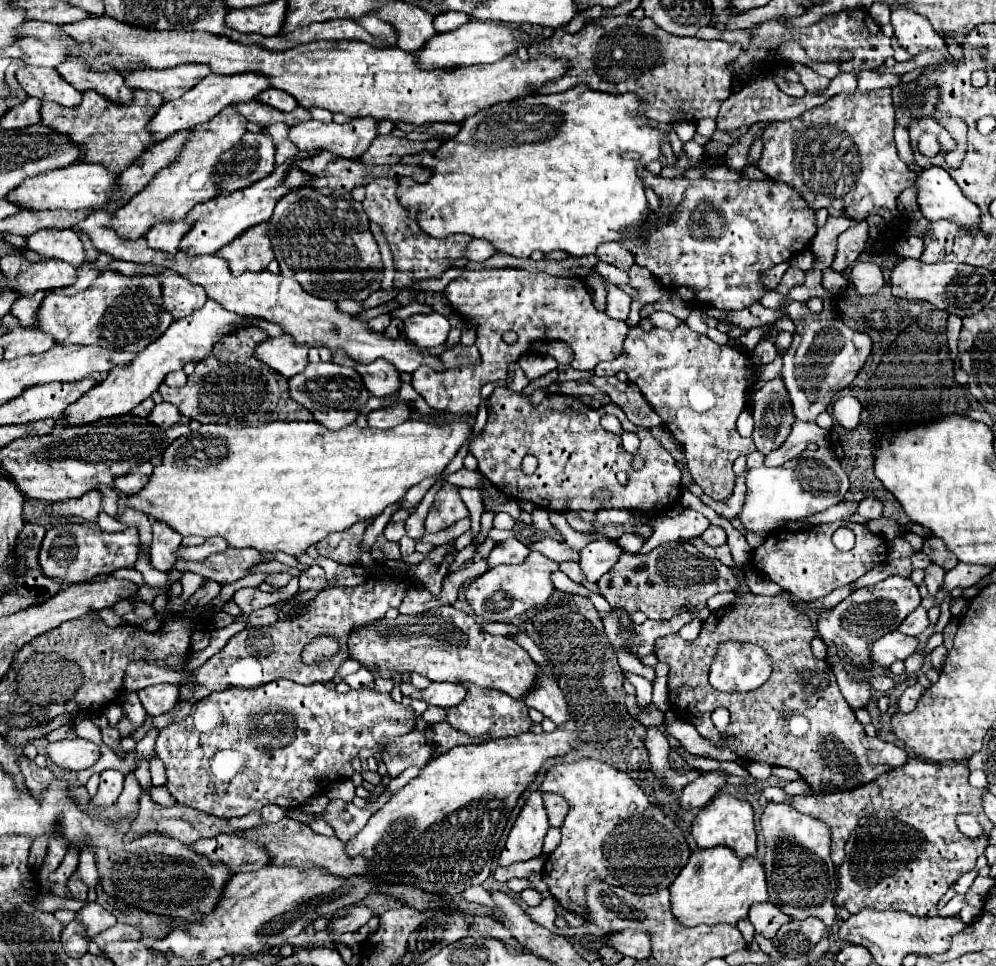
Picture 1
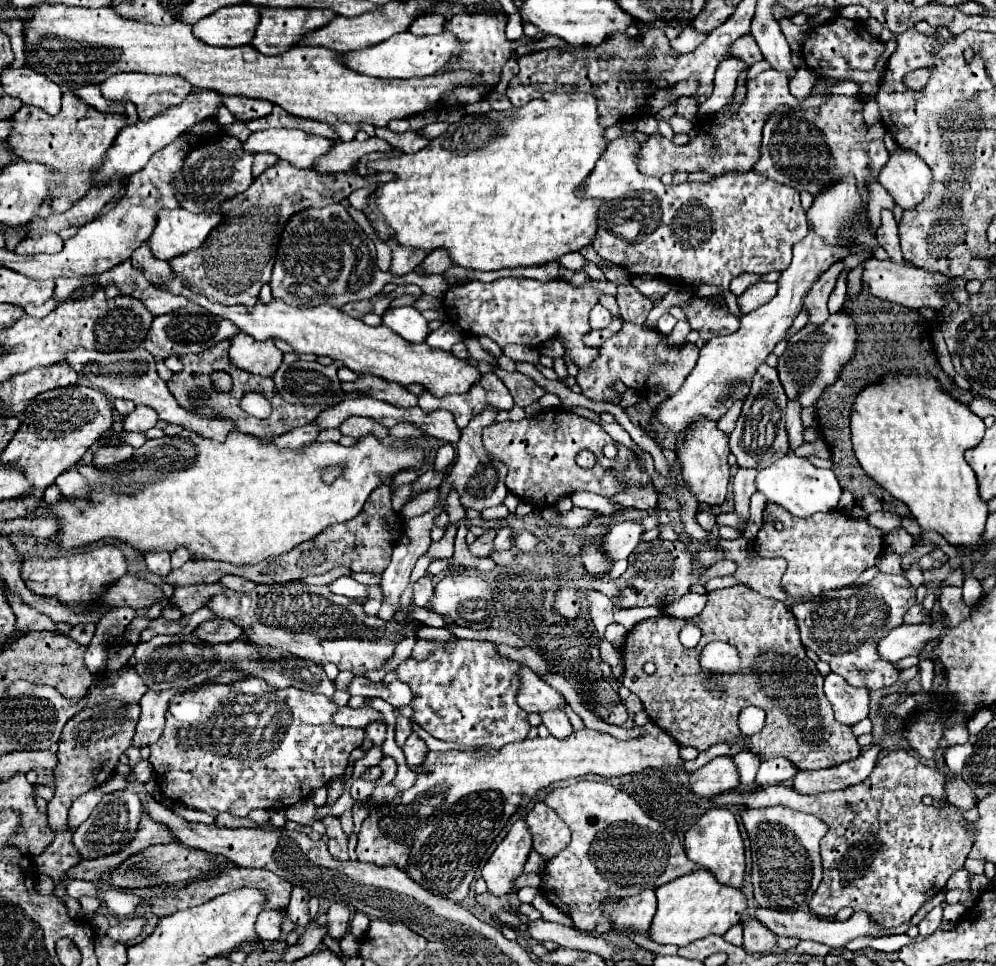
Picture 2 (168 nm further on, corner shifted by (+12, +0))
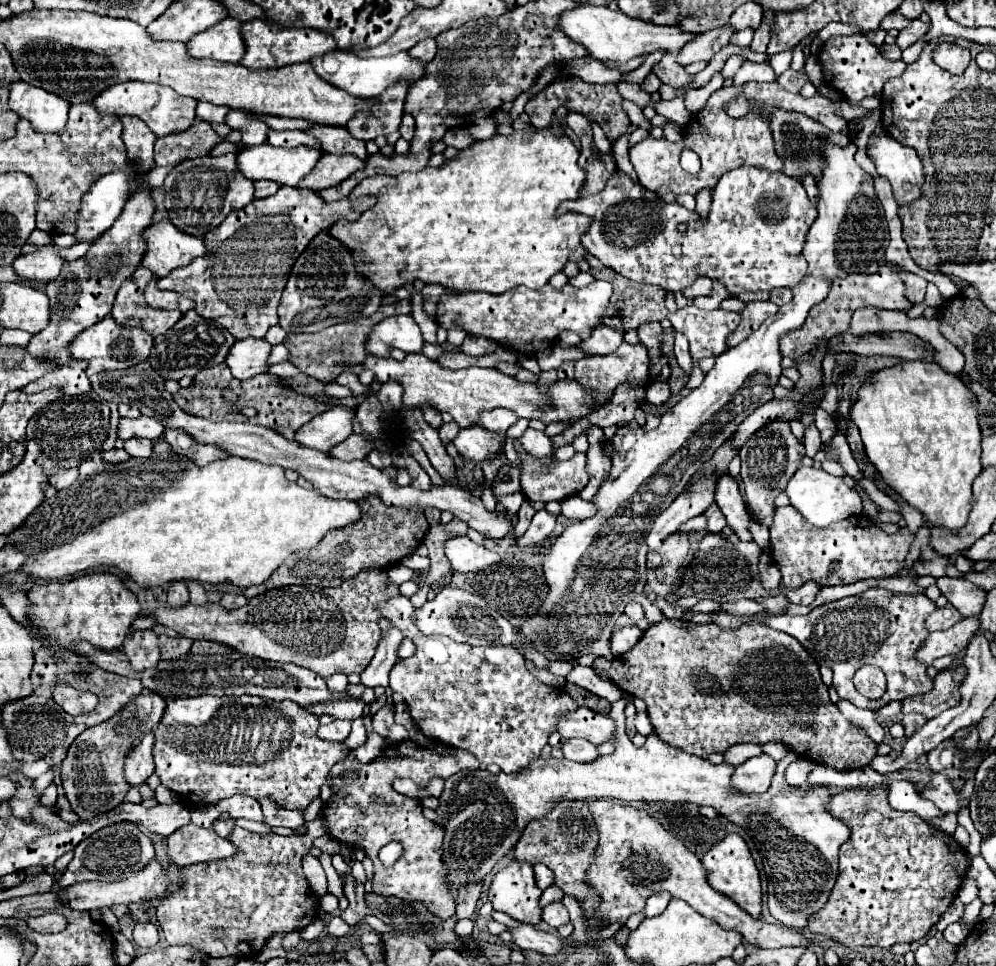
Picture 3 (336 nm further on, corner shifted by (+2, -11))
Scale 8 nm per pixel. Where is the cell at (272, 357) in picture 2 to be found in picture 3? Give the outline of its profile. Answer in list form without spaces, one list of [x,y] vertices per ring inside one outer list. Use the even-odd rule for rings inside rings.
[[[240,339],[230,347],[228,359],[224,361],[236,379],[250,379],[254,375],[266,373],[266,359],[270,355],[270,345],[262,339]]]

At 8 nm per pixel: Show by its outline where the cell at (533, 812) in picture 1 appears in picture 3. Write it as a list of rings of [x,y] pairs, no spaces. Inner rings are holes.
[[[510,861],[508,867],[496,873],[488,893],[494,911],[502,911],[512,919],[530,925],[542,923],[540,895],[542,891],[534,881],[532,865],[518,861]]]

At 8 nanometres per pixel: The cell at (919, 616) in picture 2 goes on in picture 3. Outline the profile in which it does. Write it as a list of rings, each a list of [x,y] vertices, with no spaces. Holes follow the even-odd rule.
[[[948,603],[944,609],[936,609],[928,621],[926,621],[926,629],[928,631],[946,631],[950,629],[954,623],[958,623],[962,619],[962,615]],[[954,615],[956,615],[956,621],[954,621]]]

